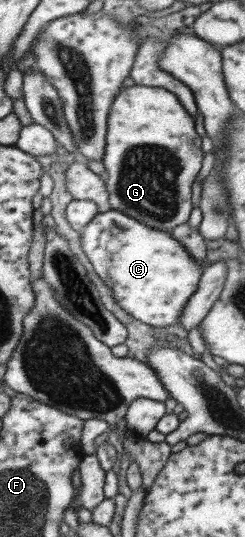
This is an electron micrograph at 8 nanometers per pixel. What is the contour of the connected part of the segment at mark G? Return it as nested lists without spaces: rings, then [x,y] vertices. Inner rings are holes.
[[[137,84],[124,87],[113,101],[115,103],[111,105],[107,117],[106,147],[102,159],[107,175],[109,204],[151,228],[171,231],[187,222],[194,208],[191,189],[203,161],[201,137],[195,133],[194,117],[181,107],[173,92],[163,87]],[[165,151],[171,155],[167,157]]]

